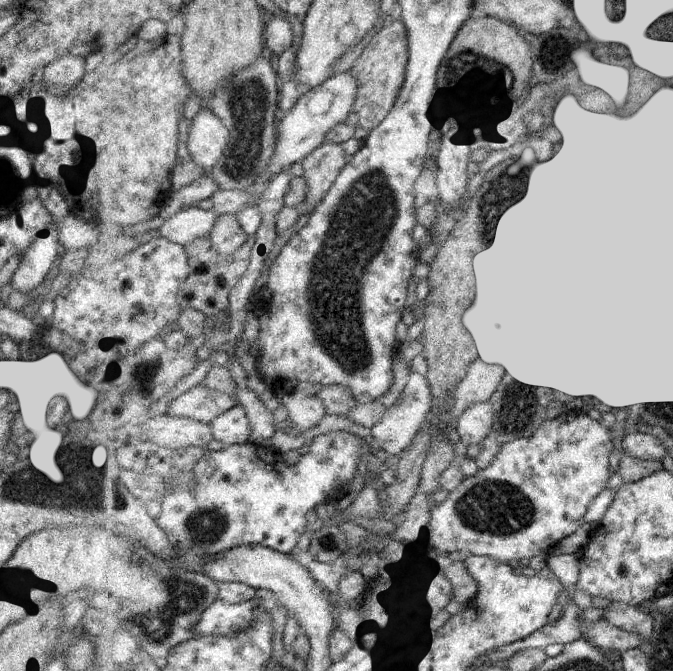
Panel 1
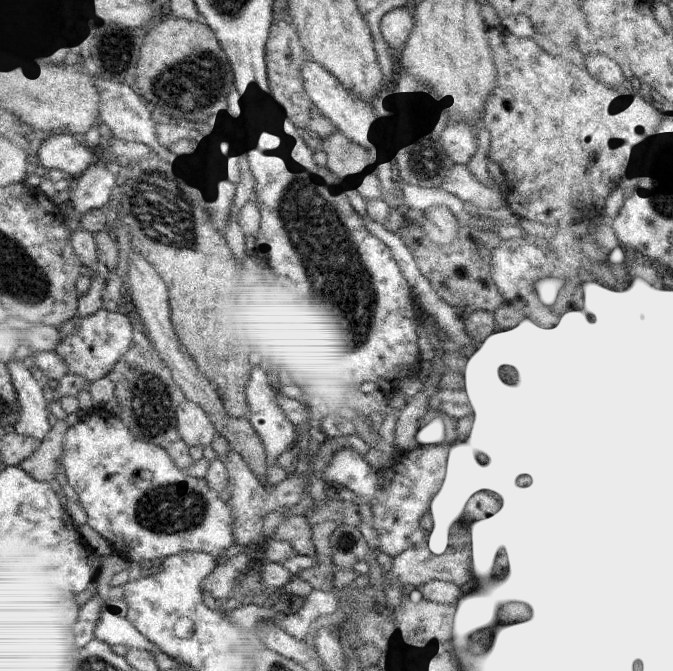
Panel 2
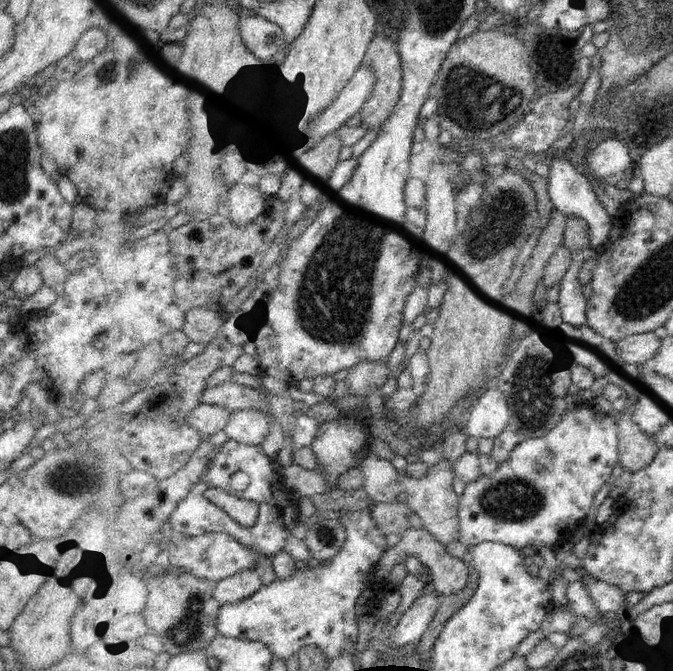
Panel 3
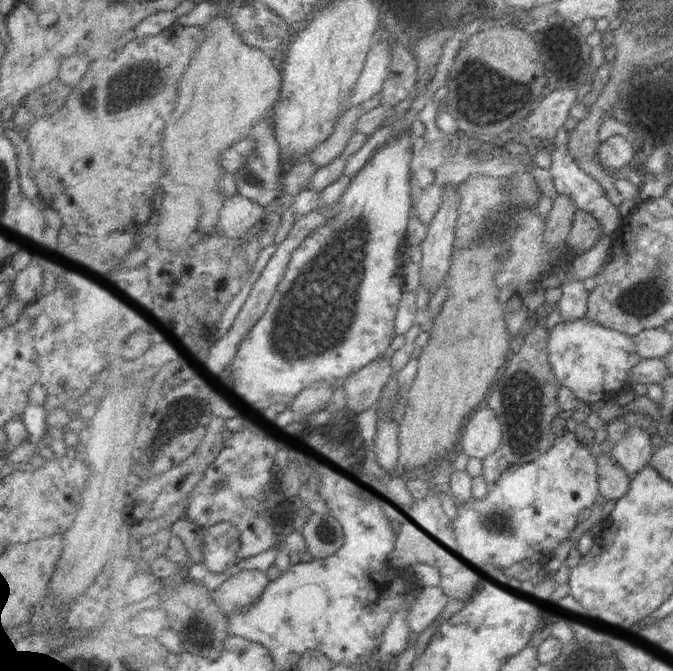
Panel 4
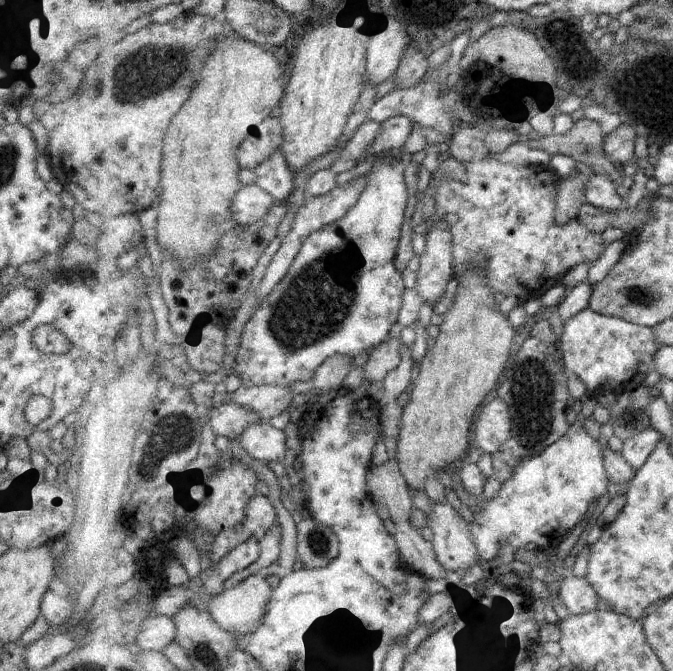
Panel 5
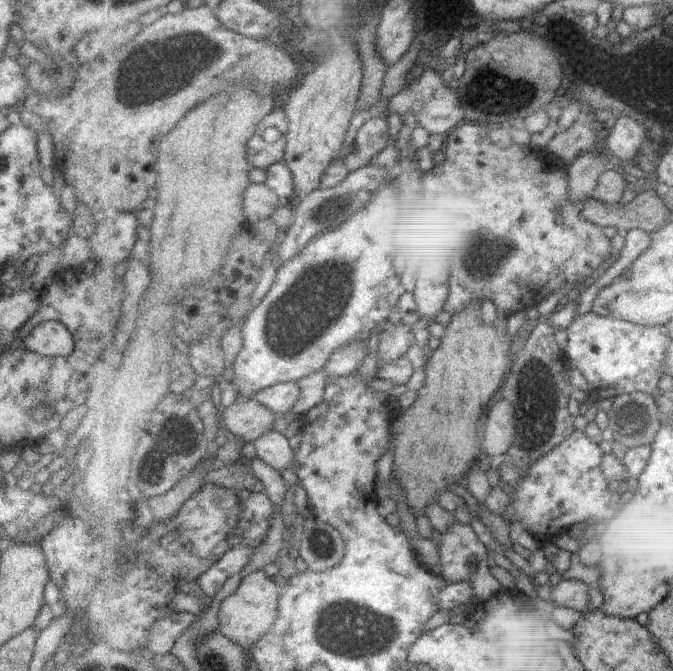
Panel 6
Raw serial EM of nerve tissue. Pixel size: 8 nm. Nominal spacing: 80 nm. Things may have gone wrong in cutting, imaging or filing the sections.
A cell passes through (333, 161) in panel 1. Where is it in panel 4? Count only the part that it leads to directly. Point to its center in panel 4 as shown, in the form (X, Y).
(326, 153)

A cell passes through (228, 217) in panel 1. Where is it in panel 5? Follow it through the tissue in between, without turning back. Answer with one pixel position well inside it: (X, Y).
(253, 203)

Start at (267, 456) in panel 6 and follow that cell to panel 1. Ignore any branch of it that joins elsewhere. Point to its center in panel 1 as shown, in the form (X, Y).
(234, 428)

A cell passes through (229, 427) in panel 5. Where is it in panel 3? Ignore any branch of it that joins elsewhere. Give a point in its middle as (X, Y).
(211, 419)

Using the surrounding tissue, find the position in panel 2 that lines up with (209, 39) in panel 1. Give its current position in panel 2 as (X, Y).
(463, 39)

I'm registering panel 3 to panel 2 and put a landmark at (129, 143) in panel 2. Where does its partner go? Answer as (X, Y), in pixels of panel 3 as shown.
(535, 154)

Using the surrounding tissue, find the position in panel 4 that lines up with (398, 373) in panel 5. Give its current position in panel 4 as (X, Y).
(393, 380)

